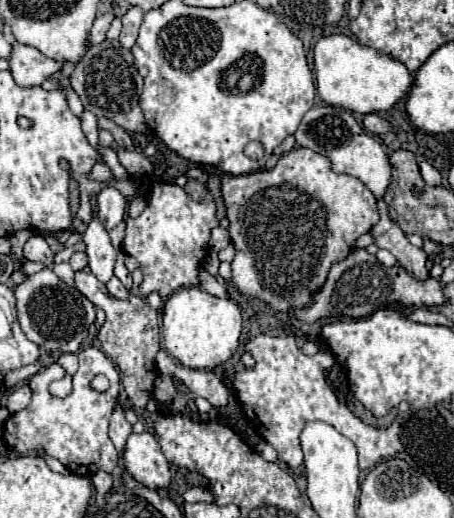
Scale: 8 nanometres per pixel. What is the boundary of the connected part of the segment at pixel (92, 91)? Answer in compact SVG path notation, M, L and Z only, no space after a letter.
M102 41L100 45L88 47L86 55L74 65L70 85L86 111L92 111L96 117L108 117L130 133L146 131L146 121L138 105L138 97L142 93L142 77L134 67L132 51L124 49L118 41Z

